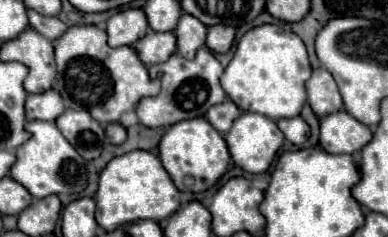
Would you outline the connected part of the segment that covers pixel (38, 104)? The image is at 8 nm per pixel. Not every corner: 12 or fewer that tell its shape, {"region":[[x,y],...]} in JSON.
{"region":[[56,90],[28,94],[28,120],[56,120],[64,100]]}

